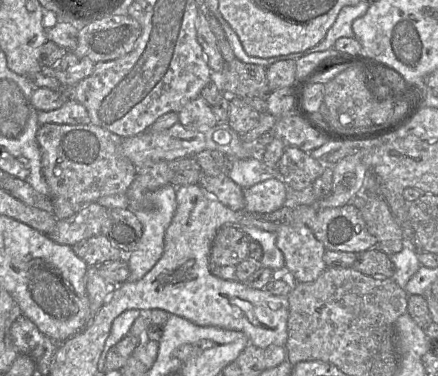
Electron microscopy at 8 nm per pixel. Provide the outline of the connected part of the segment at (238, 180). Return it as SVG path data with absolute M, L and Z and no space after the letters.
M256 157L233 160L227 176L243 189L279 177L278 168L269 168Z

